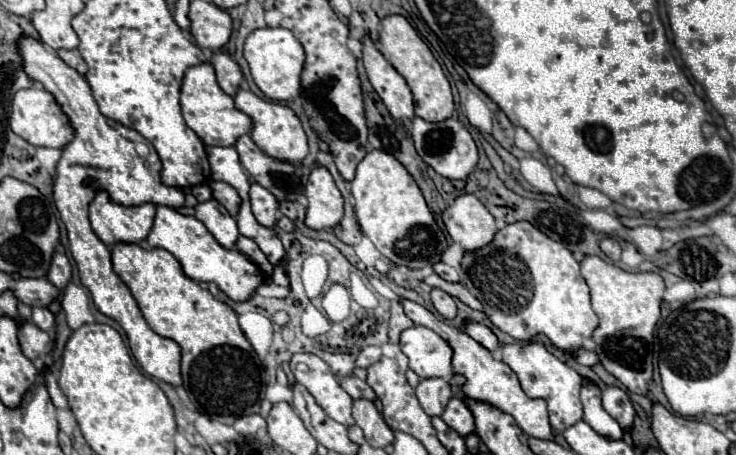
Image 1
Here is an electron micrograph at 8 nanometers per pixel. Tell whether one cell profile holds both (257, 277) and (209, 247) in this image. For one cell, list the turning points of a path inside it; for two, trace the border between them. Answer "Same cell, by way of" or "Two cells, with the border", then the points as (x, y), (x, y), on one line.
Same cell, by way of (240, 289)

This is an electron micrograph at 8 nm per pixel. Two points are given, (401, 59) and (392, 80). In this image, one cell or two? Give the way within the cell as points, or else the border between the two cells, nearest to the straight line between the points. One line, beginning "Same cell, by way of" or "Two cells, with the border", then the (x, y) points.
Two cells, with the border (377, 44), (380, 53), (392, 63), (394, 69), (406, 80), (410, 91), (412, 91), (415, 114), (417, 116)

